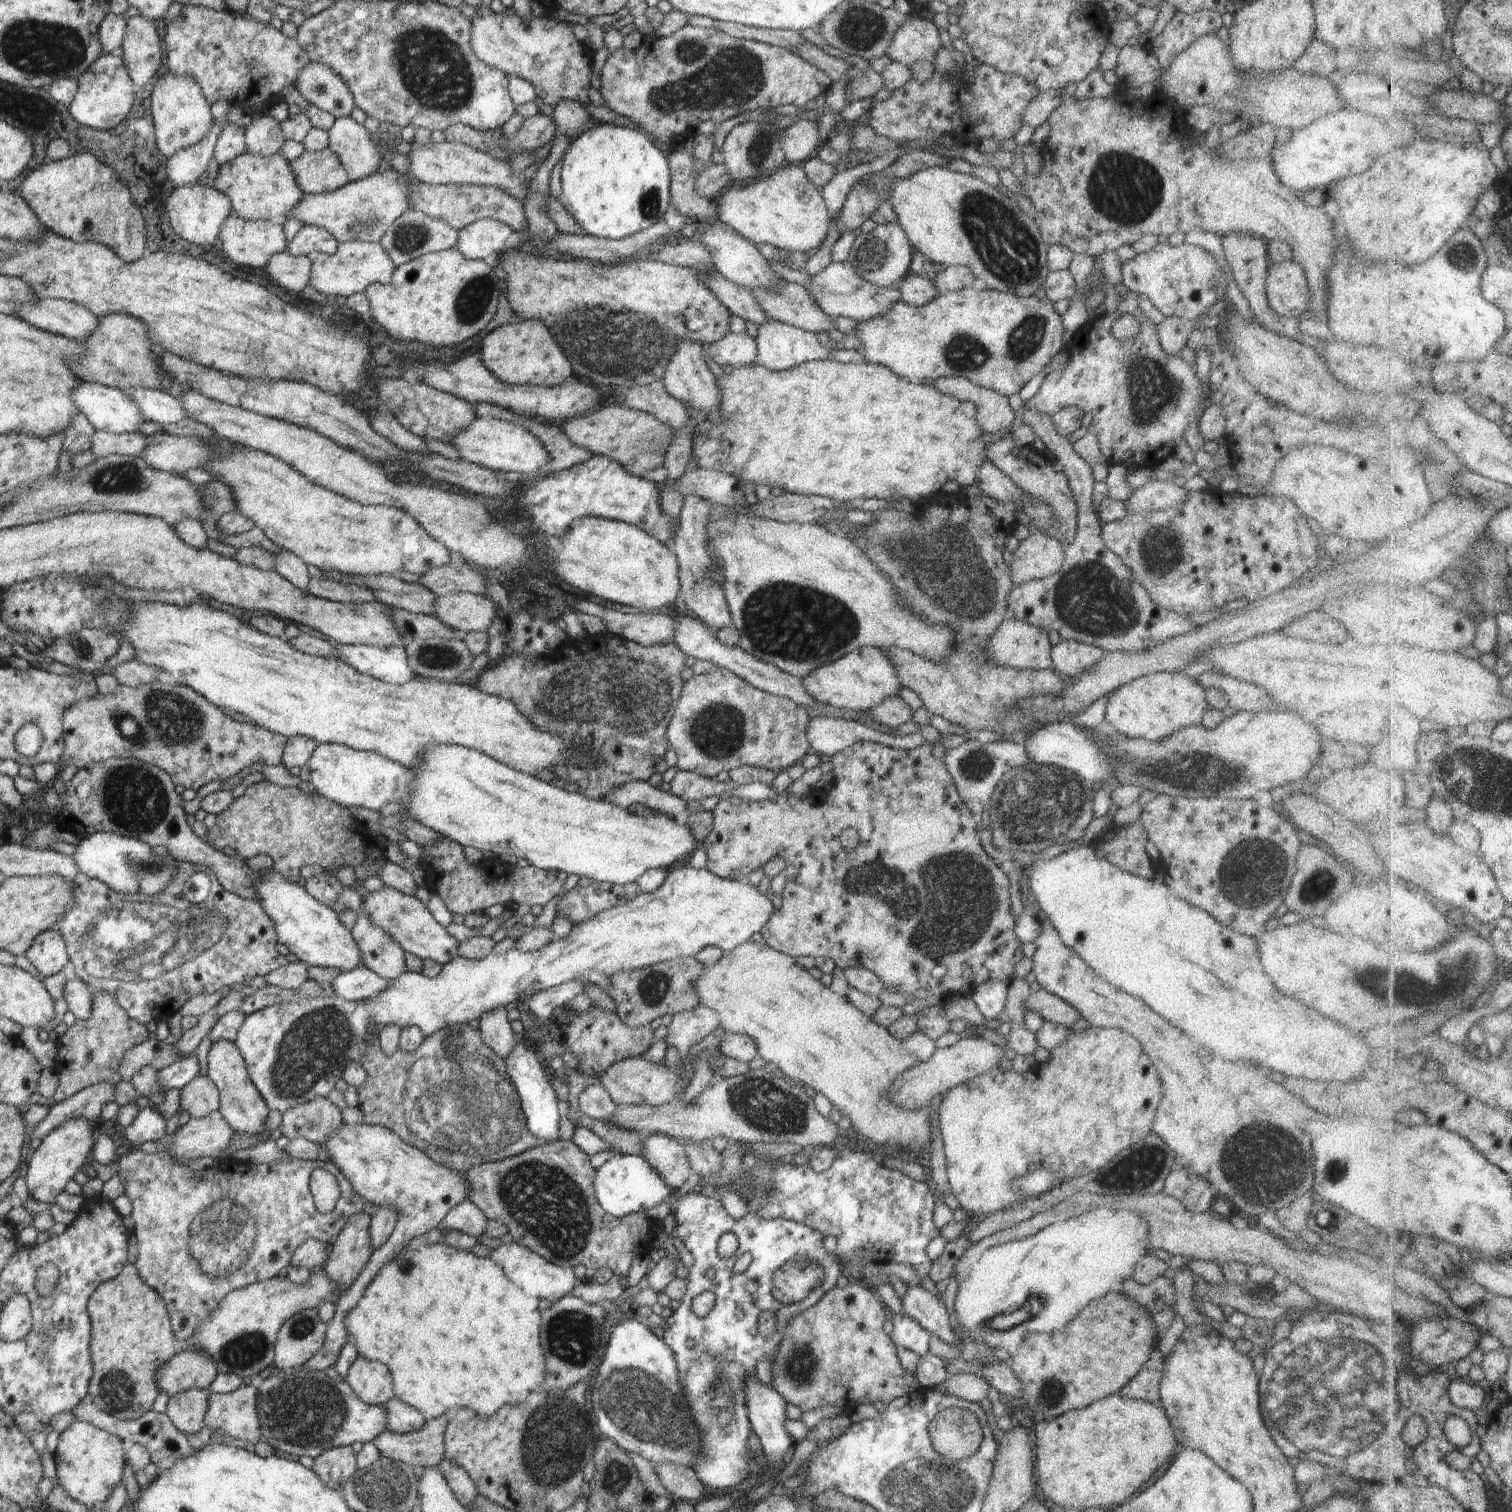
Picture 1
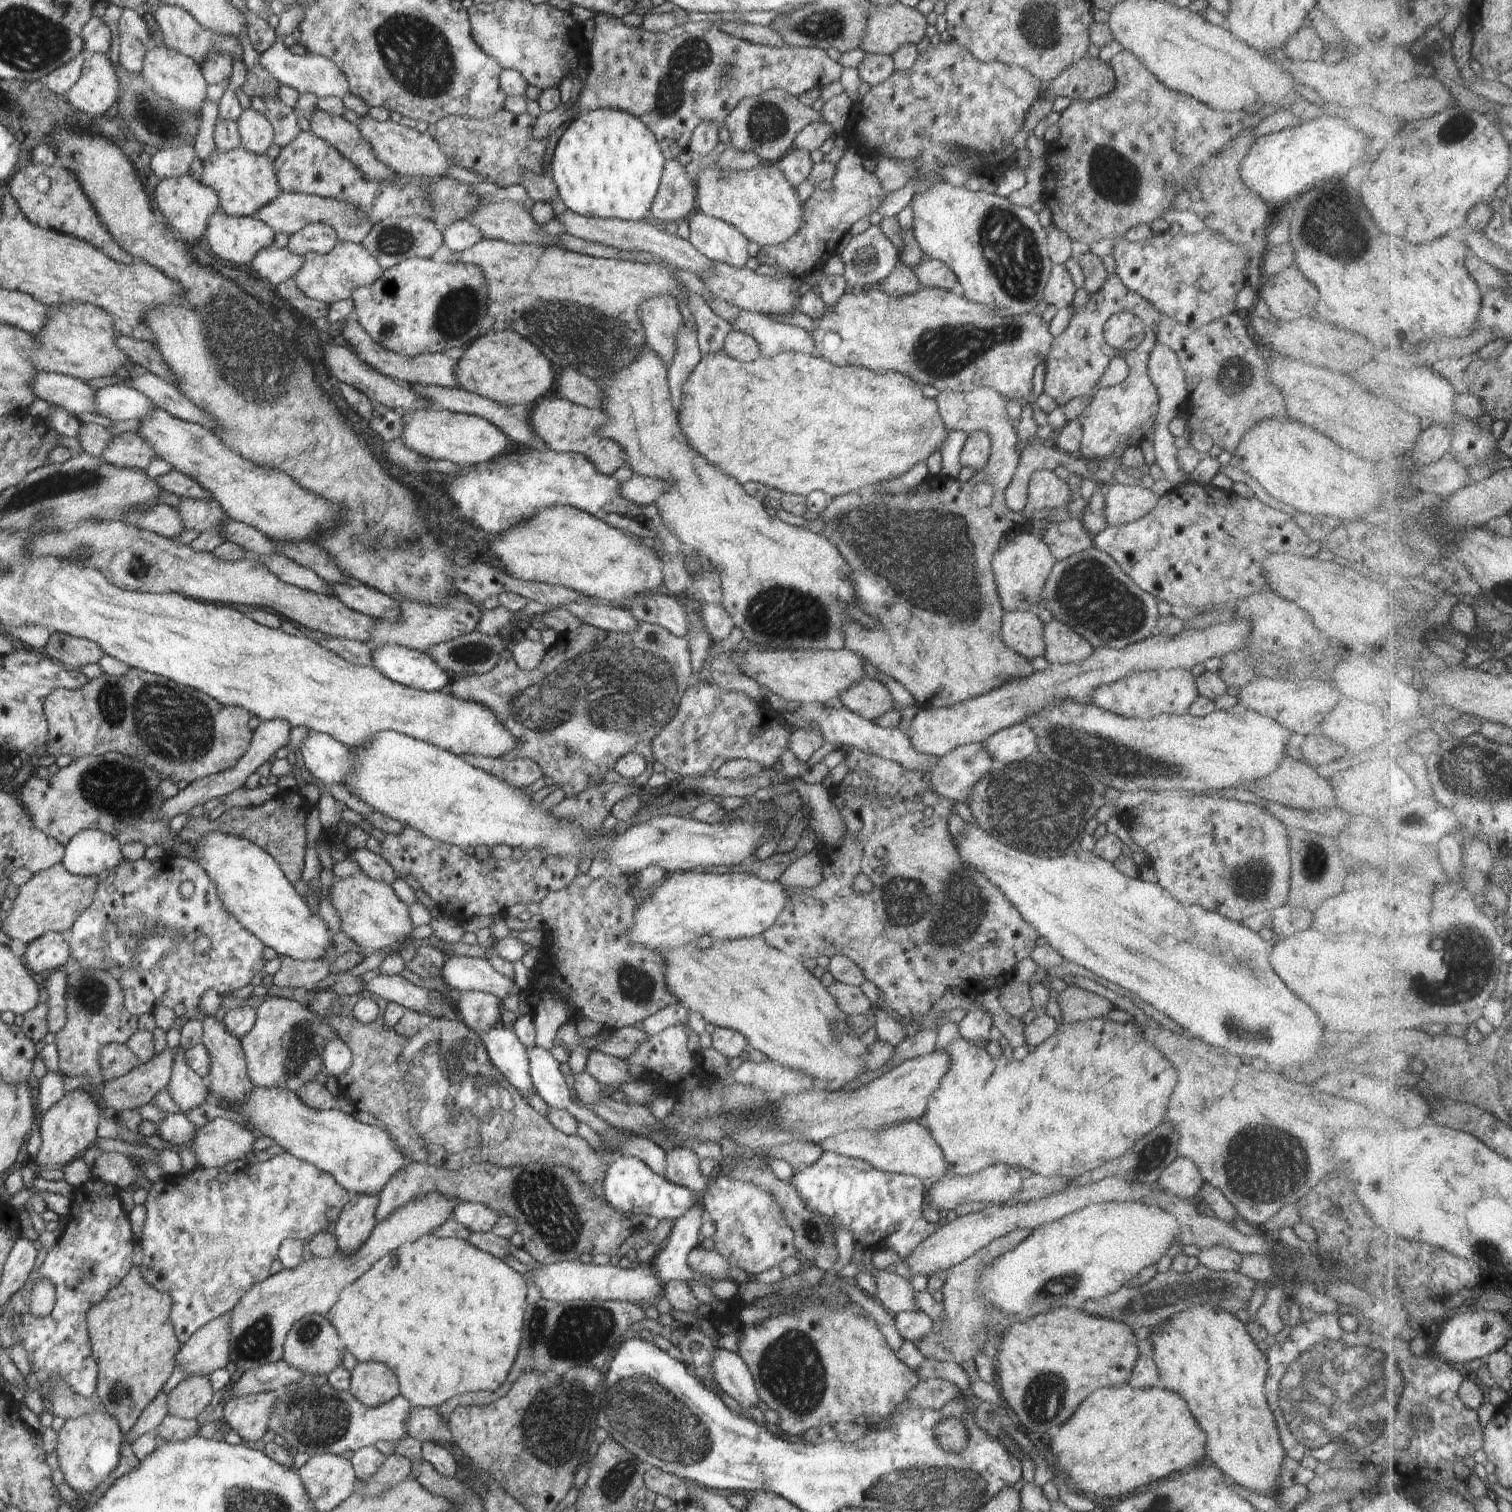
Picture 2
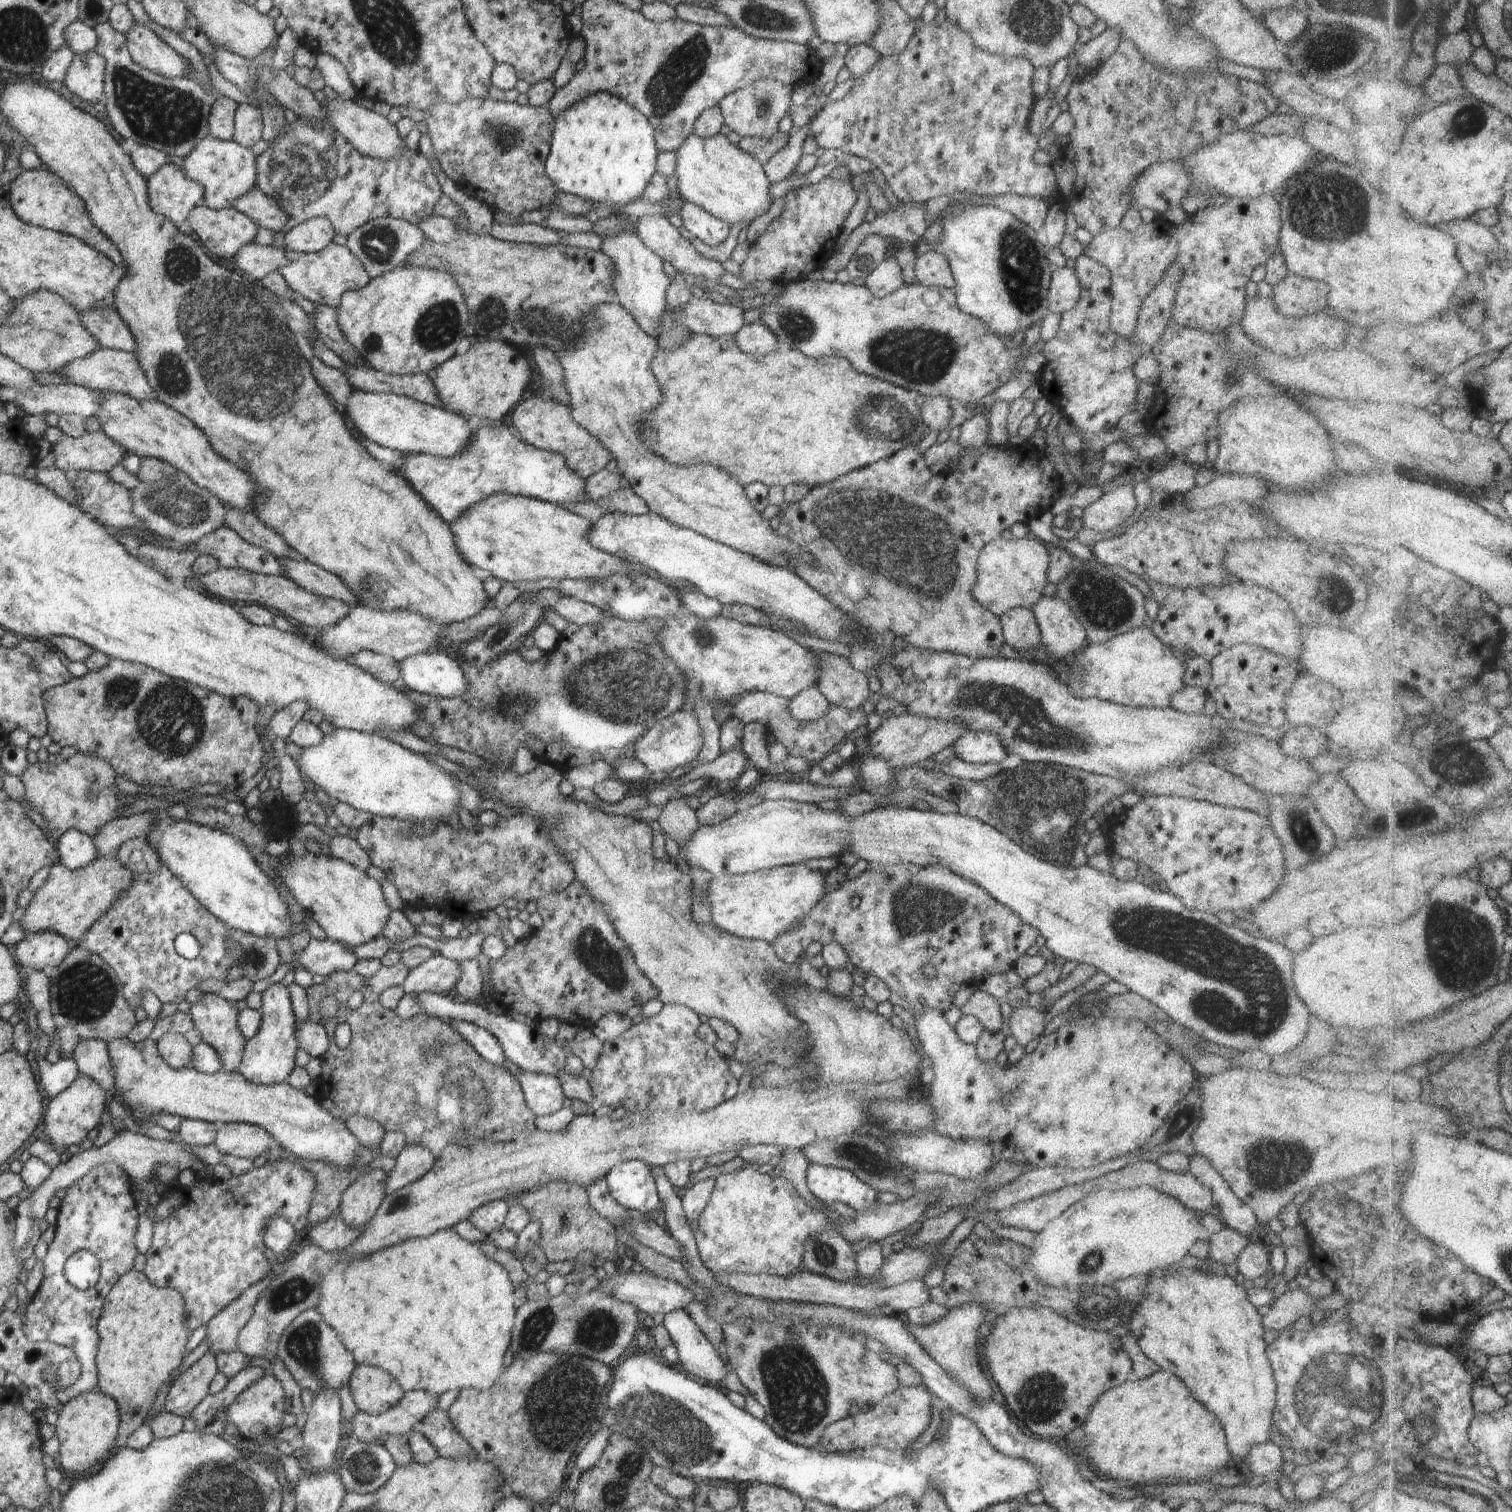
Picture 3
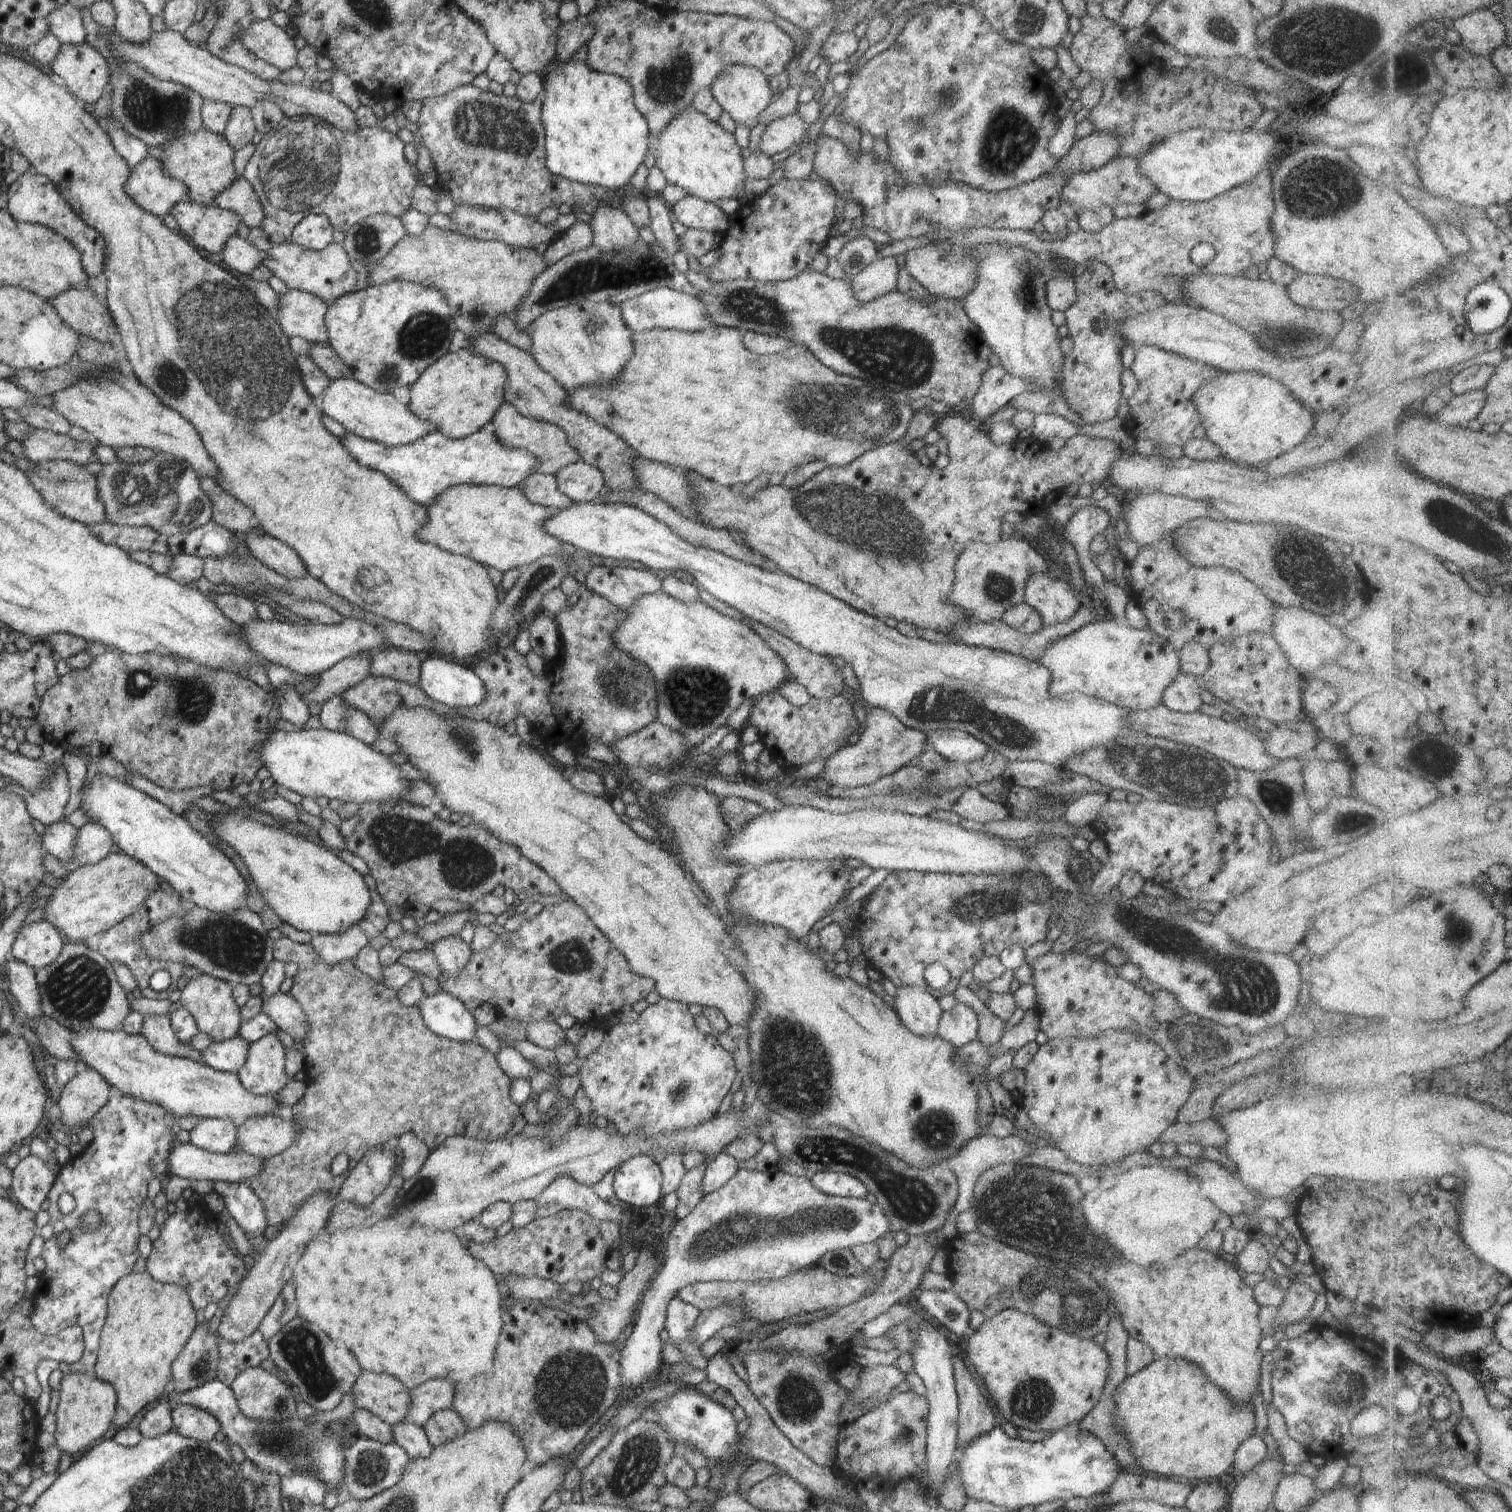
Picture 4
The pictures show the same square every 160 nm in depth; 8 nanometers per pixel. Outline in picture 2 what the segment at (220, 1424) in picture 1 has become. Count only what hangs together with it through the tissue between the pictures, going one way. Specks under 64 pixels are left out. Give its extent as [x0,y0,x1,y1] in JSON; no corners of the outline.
[221,1391,276,1442]

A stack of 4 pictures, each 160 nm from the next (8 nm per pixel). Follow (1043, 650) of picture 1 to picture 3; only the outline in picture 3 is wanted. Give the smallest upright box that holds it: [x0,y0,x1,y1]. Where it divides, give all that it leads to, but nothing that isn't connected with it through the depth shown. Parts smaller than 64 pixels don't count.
[999,607,1041,652]

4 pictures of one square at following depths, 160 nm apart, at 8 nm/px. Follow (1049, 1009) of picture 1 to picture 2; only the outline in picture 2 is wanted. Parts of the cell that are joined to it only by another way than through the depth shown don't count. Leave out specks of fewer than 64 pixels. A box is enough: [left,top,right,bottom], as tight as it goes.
[1053,985,1116,1024]

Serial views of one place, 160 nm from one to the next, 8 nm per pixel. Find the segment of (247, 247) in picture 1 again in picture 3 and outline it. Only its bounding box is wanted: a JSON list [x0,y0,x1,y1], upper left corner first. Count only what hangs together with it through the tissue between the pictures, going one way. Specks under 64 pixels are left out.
[188,204,259,258]

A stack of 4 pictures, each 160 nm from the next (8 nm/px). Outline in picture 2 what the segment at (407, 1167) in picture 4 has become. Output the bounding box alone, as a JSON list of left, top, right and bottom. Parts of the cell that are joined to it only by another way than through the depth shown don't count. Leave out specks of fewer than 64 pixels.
[376,1161,632,1264]

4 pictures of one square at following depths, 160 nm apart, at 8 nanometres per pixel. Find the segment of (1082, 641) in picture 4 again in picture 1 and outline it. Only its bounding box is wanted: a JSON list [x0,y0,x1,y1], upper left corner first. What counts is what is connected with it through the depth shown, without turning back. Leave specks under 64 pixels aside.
[1104,672,1208,742]

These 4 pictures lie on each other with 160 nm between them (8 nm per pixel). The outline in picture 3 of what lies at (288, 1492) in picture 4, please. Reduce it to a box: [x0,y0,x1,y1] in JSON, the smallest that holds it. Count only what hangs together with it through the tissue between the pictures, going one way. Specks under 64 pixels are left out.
[300,1388,342,1474]

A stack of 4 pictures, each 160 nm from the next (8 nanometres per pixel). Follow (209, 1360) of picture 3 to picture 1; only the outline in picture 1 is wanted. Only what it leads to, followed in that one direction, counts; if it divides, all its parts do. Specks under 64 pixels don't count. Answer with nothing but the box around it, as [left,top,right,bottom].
[164,1387,208,1436]

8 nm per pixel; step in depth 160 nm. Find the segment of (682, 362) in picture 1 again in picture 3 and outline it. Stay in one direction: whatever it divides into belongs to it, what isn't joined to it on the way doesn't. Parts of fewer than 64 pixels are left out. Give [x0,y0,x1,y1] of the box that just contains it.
[599,230,672,340]

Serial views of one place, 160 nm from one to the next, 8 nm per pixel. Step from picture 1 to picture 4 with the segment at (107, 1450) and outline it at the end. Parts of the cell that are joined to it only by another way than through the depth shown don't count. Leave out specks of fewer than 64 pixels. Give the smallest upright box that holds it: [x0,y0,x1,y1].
[56,1370,117,1456]

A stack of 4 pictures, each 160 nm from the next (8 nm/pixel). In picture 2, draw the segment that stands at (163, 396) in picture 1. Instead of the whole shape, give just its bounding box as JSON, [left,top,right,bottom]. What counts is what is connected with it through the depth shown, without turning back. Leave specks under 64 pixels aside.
[94,384,158,422]

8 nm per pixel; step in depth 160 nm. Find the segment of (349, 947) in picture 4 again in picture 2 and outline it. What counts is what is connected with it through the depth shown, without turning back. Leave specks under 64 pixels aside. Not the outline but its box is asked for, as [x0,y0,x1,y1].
[274,957,330,991]

